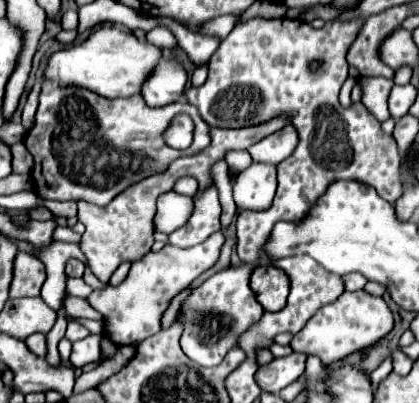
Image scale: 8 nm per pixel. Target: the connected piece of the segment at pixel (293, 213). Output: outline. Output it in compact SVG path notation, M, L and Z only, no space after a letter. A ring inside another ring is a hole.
M249 18L239 22L231 34L221 42L215 54L209 60L209 76L203 86L191 86L185 92L185 100L193 104L201 118L209 126L219 128L243 128L249 124L261 124L277 114L287 114L291 124L299 132L299 144L289 158L285 158L277 166L277 194L273 204L267 210L243 210L237 216L237 254L243 262L261 262L265 256L265 244L271 238L271 230L277 222L297 222L303 220L309 210L317 204L317 200L325 194L325 190L337 180L357 180L377 190L377 194L395 204L401 198L401 174L399 174L399 152L393 136L385 136L381 132L381 124L373 120L367 108L359 102L351 108L343 108L339 104L339 90L347 78L347 60L345 52L357 36L357 28L361 22L327 22L321 30L311 28L303 20L291 18ZM313 60L321 60L323 66L319 72L311 72L309 64Z

